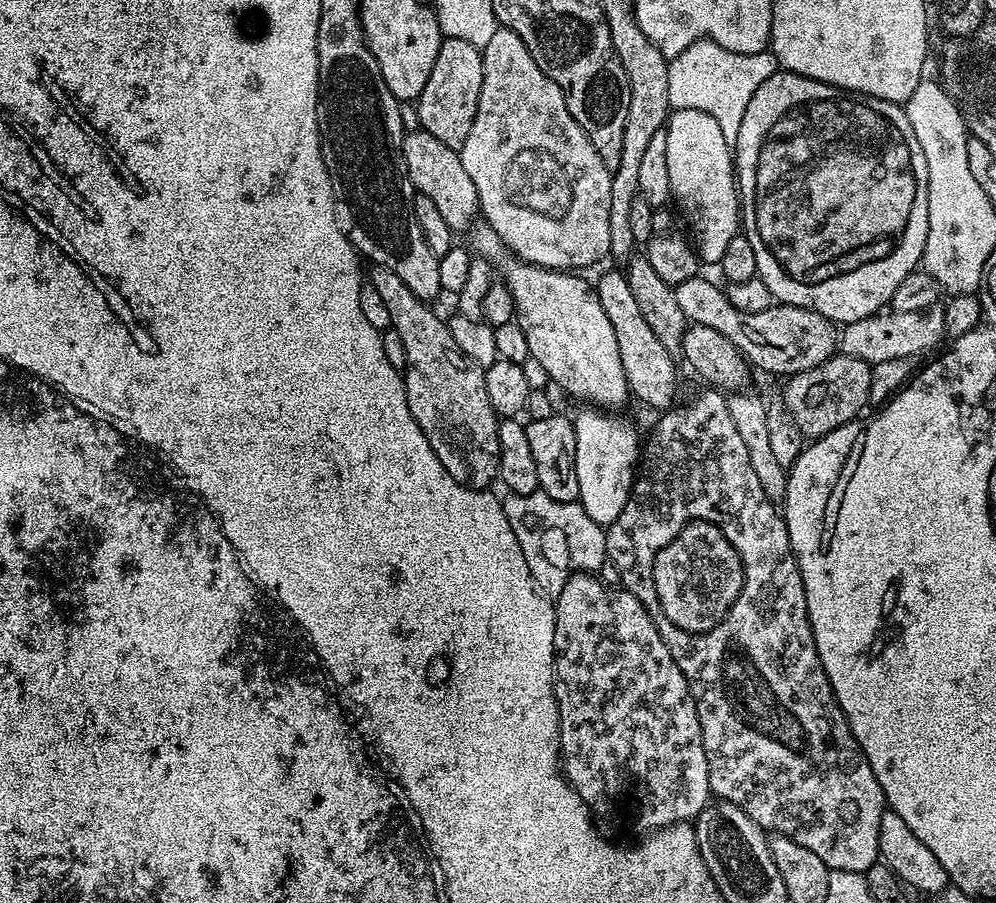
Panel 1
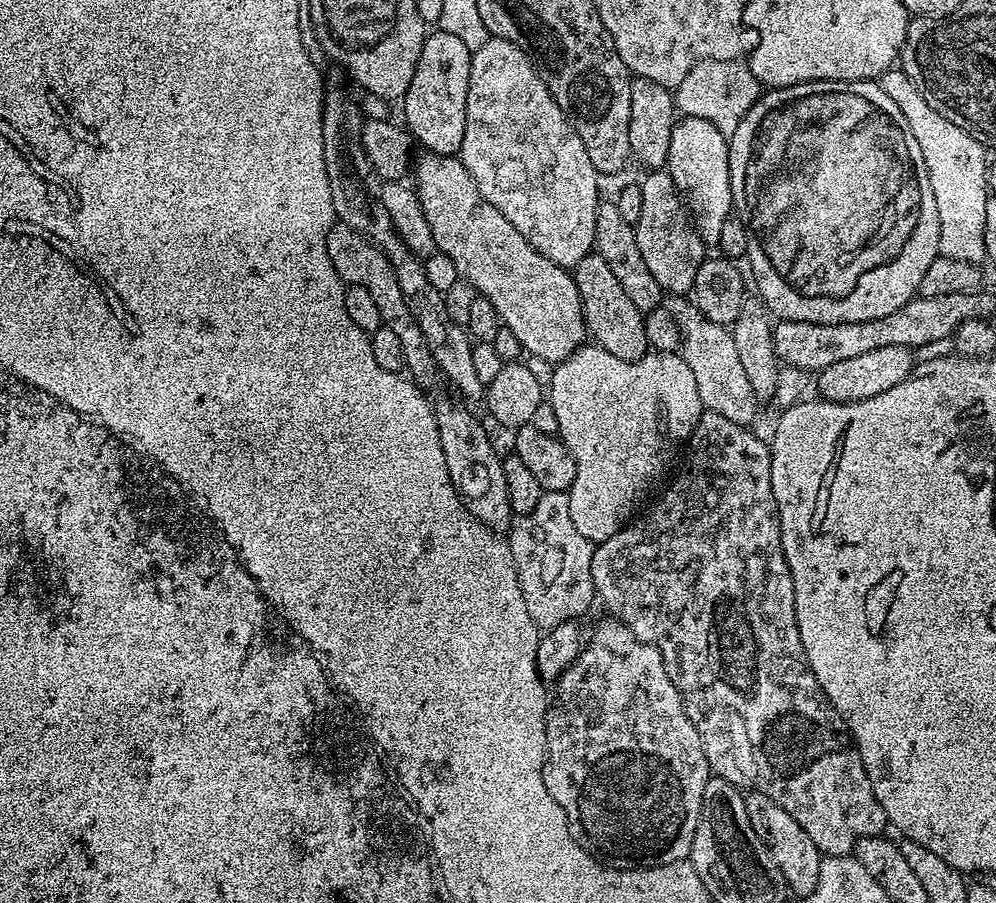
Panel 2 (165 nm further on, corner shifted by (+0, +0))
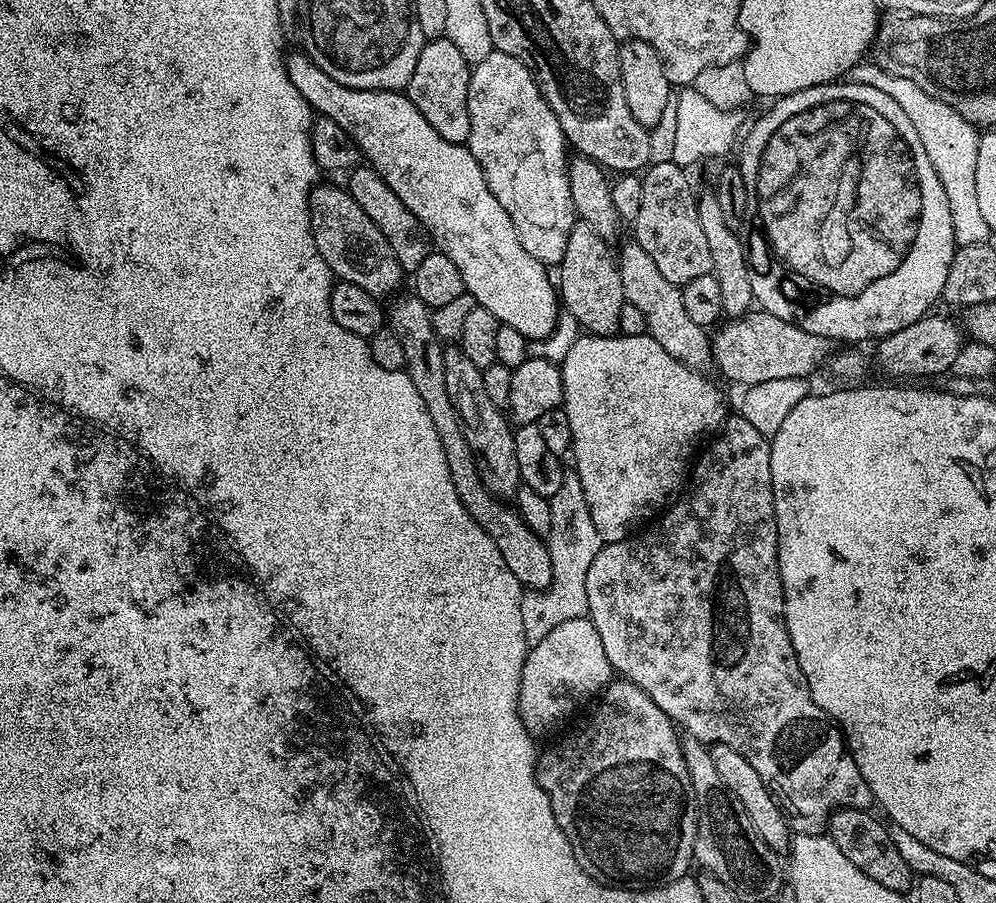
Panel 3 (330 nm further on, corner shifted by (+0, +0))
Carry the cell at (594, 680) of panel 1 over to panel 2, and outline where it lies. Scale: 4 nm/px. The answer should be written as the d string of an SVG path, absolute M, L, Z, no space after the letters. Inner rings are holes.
M615 618L607 619L590 632L584 649L578 654L576 661L561 674L559 680L555 681L554 699L549 703L548 717L544 719L546 750L544 751L542 778L546 782L546 790L550 790L550 798L554 798L558 806L562 806L568 819L570 834L597 860L601 862L609 860L616 866L643 866L645 868L687 860L692 855L694 830L698 826L706 782L710 779L710 769L702 746L702 738L698 738L698 730L694 730L686 714L680 692L666 674L662 654L653 644L647 644L638 639L622 621Z

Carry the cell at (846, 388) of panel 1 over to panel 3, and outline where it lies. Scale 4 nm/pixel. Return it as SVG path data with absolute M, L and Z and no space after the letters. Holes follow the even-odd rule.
M929 314L918 322L894 334L881 336L876 348L876 364L888 376L940 376L952 372L954 358L958 358L961 348L966 343L961 325L944 316Z

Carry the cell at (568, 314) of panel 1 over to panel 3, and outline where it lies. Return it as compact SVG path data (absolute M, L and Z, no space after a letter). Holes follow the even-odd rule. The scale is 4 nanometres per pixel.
M297 50L289 51L284 61L290 82L294 82L294 90L306 98L306 102L312 107L313 113L330 118L356 143L361 157L366 161L367 167L374 171L402 198L406 210L422 222L422 226L428 232L428 238L432 241L435 251L446 254L454 266L458 266L458 274L462 274L464 290L476 299L479 307L490 310L494 318L498 318L501 324L514 326L518 334L522 334L530 340L544 339L554 330L557 317L562 312L558 303L558 288L548 277L549 269L538 258L530 258L526 250L522 250L522 242L518 242L518 230L502 210L498 198L490 194L490 186L482 174L482 166L470 154L467 146L446 142L422 113L418 106L410 102L410 98L403 91L383 92L382 90L358 90L357 88L344 88L338 82L330 79L317 64L308 57L307 52Z

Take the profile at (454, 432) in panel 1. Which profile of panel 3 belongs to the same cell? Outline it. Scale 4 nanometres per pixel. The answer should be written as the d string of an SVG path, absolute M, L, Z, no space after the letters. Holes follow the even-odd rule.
M317 183L308 193L308 209L312 219L314 246L318 246L318 254L322 254L333 277L337 281L354 282L354 286L362 286L366 294L377 298L399 293L400 283L403 280L405 283L406 273L398 258L394 258L390 242L382 238L382 230L370 222L370 217L364 213L362 206L358 206L358 202L354 202L347 187L340 185L339 188L336 184L324 183Z

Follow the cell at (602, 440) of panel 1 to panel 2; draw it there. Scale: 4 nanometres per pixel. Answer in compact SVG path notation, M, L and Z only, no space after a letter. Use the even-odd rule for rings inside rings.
M581 346L576 349L576 353L566 360L560 361L555 365L553 370L553 380L547 389L546 398L554 406L554 415L558 418L558 435L563 440L564 445L570 450L570 454L574 454L574 462L576 463L576 473L574 474L574 482L568 489L568 505L570 506L570 522L574 522L578 534L582 534L582 538L591 540L593 545L598 545L606 538L610 538L614 534L618 534L618 530L623 528L637 515L640 503L651 494L657 491L656 483L664 476L664 471L668 468L668 463L672 460L672 455L676 452L679 444L683 445L688 437L692 435L694 426L698 426L700 415L706 411L702 398L698 398L698 382L694 382L694 374L690 371L690 366L684 361L683 355L676 352L657 352L650 350L642 358L637 360L623 360L622 358L614 358L614 354L610 354L599 346Z

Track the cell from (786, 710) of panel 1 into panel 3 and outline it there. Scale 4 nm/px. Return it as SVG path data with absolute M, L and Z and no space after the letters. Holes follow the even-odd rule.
M732 414L725 420L719 435L707 447L699 453L698 459L691 469L690 483L687 485L686 491L659 519L649 523L643 530L627 536L625 540L604 544L600 547L594 562L590 562L590 570L586 574L587 617L594 622L598 635L602 638L602 647L606 649L606 658L610 658L613 673L619 674L631 684L646 690L649 698L683 731L685 728L691 739L699 740L705 746L714 744L734 746L734 750L738 750L738 754L742 754L742 758L746 758L746 762L750 762L750 766L754 766L754 770L758 770L758 778L762 778L762 782L776 799L776 804L784 811L789 829L796 834L818 836L827 829L828 819L839 808L867 809L873 803L872 791L870 786L866 786L866 778L862 778L862 774L858 774L858 766L848 752L839 724L831 720L822 710L822 706L818 706L814 702L806 678L798 666L798 658L794 654L790 634L786 630L784 591L778 566L774 494L770 478L772 445L769 437L758 434L758 430L754 430L754 426L750 426L750 422L746 422L744 416Z

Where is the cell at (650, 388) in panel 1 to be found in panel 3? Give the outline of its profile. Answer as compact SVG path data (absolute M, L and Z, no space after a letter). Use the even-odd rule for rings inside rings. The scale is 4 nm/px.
M577 222L570 230L566 254L558 265L558 300L563 311L573 315L585 333L594 336L614 336L619 333L618 314L626 303L617 257L609 241L602 239L590 226Z

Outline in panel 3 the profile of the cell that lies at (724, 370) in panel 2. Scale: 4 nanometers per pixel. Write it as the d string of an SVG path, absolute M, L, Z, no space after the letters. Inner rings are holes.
M634 242L622 245L620 252L618 248L618 263L625 301L638 306L638 310L642 310L642 318L644 319L647 335L652 336L654 342L658 342L658 346L662 346L662 350L666 350L666 354L678 358L678 362L682 362L686 367L697 370L711 369L714 361L709 333L702 326L698 326L698 322L692 321L690 314L686 314L683 291L677 285L666 282L666 277L658 271L658 265L652 261L650 254L646 254L646 250L642 250L642 246L638 246Z

